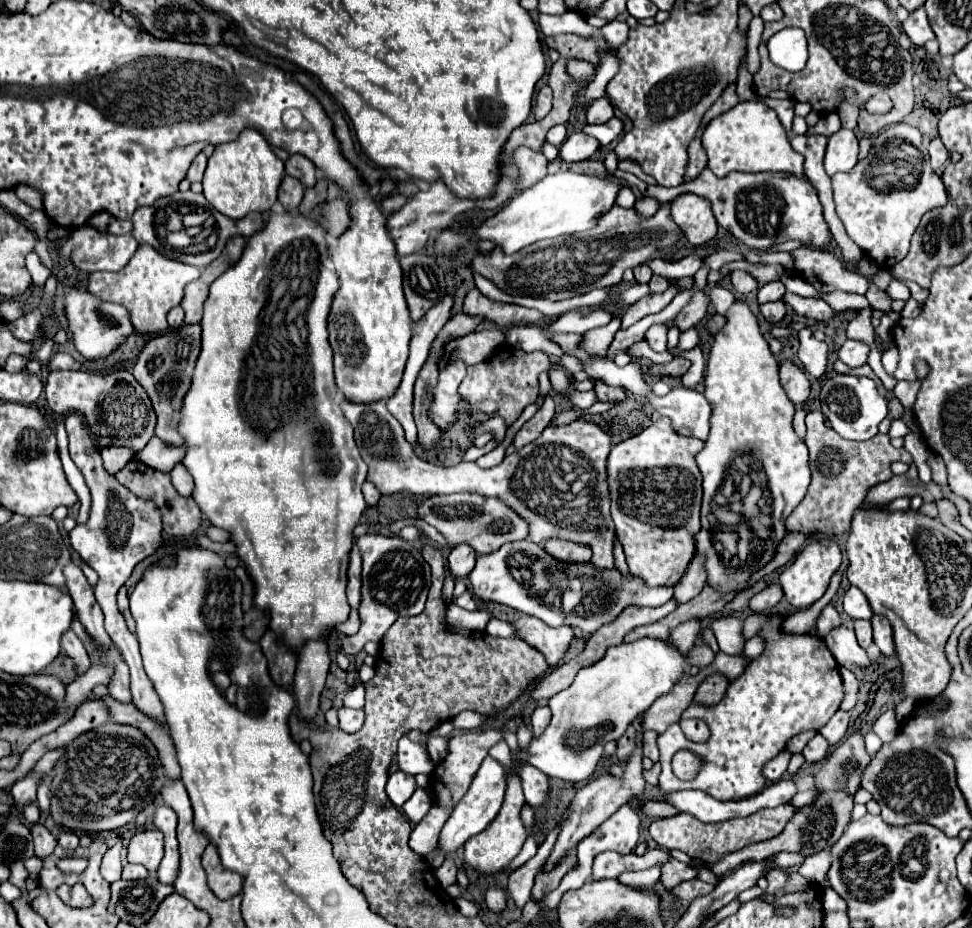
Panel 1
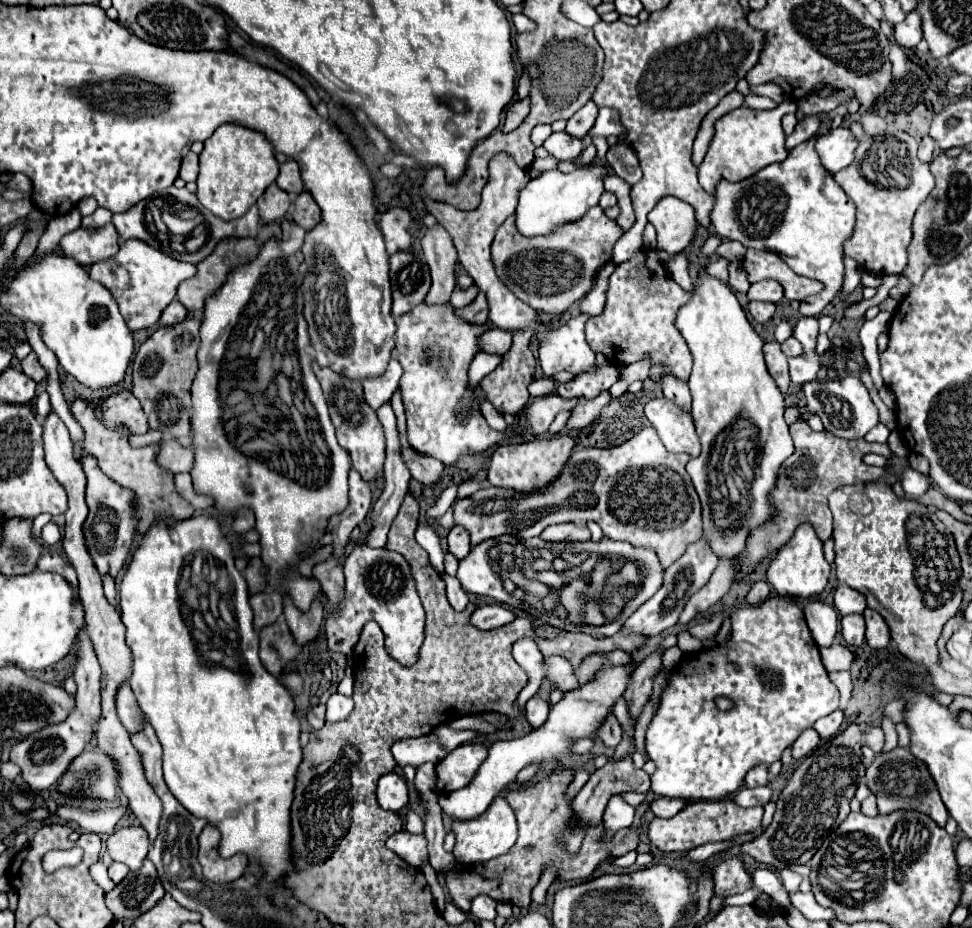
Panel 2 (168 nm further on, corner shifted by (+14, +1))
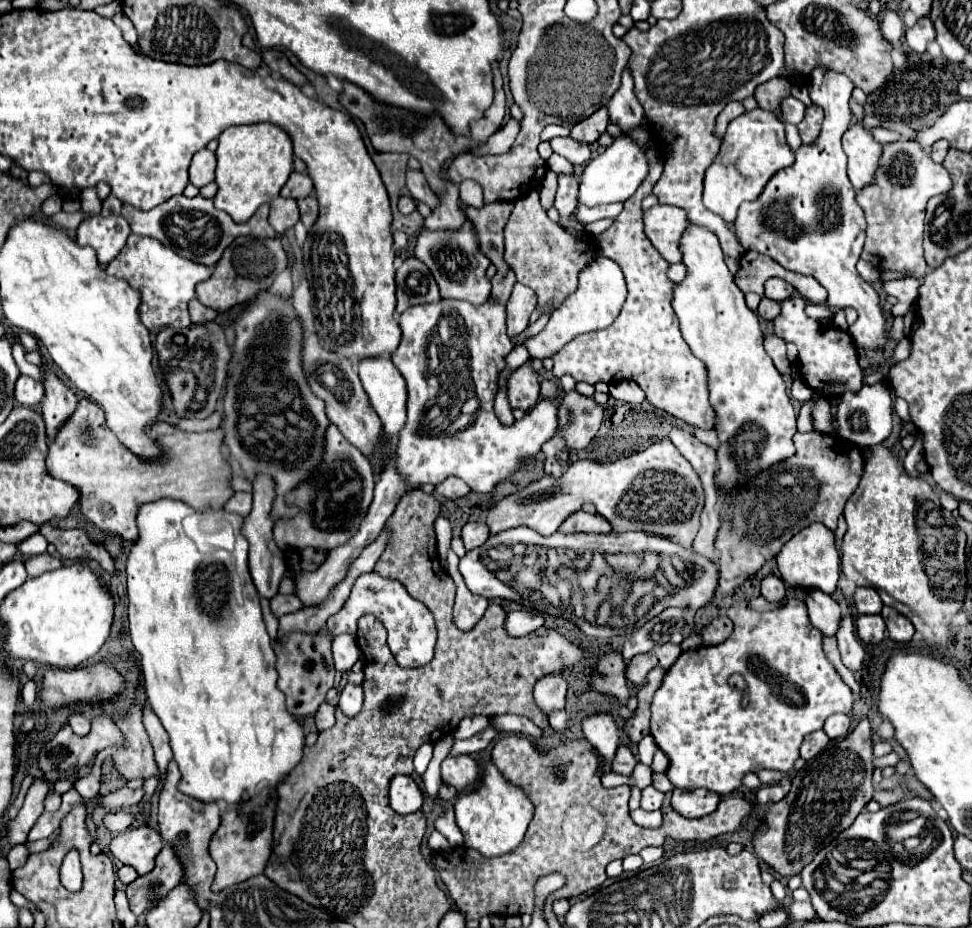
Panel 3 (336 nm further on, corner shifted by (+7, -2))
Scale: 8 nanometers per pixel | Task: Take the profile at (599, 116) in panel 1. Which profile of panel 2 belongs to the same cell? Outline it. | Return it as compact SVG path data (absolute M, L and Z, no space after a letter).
M590 100L584 108L580 108L580 112L576 112L576 114L568 120L566 132L568 132L570 136L574 136L574 138L584 138L584 136L592 130L592 126L594 126L594 122L596 122L596 114L598 114L598 106Z

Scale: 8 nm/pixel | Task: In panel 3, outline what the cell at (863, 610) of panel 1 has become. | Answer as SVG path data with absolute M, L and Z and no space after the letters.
M857 587L853 593L853 605L859 615L861 613L881 613L881 607L883 607L877 591L871 587Z

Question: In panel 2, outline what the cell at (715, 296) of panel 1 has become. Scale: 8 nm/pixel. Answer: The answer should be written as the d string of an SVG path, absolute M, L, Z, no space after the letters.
M680 252L680 254L676 254L676 256L672 256L670 258L670 262L666 264L666 268L668 268L668 274L684 288L684 290L688 290L688 292L692 292L692 284L694 284L694 280L690 278L690 274L688 274L688 270L686 270L686 266L688 266L688 258L686 258L686 254L684 252Z

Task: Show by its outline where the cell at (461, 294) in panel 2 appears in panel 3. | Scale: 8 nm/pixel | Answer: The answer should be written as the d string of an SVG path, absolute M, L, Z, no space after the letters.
M465 221L465 225L459 231L421 229L415 245L415 257L421 259L431 269L443 299L463 299L469 301L471 305L483 305L489 299L491 283L485 277L485 269L489 267L491 261L479 251L479 241L475 239L469 221Z

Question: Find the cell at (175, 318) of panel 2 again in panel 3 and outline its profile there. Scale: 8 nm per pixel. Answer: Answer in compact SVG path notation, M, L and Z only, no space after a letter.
M191 299L191 303L189 303L189 315L191 315L193 323L205 323L205 321L213 321L217 313L211 311L209 307L201 305L197 299Z

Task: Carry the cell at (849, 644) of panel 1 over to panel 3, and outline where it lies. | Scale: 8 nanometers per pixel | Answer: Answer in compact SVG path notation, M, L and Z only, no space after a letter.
M819 589L809 591L805 605L809 609L809 617L811 617L813 627L817 627L825 637L835 637L839 623L841 623L839 605Z

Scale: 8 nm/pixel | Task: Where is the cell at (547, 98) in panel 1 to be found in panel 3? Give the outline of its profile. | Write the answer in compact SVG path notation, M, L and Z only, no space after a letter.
M509 119L499 131L495 131L489 141L481 147L477 147L473 153L475 155L499 155L499 153L505 153L517 139L517 133L521 129L521 123L515 121L515 119Z

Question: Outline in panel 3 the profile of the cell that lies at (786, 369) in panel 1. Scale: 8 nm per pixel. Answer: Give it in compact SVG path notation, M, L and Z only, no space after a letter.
M769 335L769 337L765 337L765 351L767 351L767 355L773 359L777 371L779 371L781 375L789 377L789 375L791 375L791 363L789 363L789 359L787 359L785 341L783 341L781 337L777 337L777 335Z

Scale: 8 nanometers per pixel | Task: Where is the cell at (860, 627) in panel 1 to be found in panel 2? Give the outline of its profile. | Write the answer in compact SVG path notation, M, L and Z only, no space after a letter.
M848 614L842 616L842 636L850 646L860 646L864 642L864 632L866 632L866 622L862 614Z

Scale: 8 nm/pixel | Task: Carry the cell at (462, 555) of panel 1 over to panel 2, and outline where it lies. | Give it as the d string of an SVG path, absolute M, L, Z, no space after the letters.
M454 526L448 534L448 550L458 558L462 560L464 556L468 556L470 552L470 534L466 528L462 526Z

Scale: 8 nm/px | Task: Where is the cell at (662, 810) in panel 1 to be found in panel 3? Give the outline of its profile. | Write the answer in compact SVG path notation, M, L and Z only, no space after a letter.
M693 789L693 791L673 791L673 799L671 799L671 807L673 811L677 811L683 817L703 817L715 811L719 803L719 795L715 795L713 791L707 789Z

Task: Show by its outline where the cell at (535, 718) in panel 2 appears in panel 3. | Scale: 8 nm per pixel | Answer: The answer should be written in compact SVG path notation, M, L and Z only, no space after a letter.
M545 675L537 681L535 685L535 705L545 713L561 711L565 707L565 693L567 693L567 683L561 675Z

